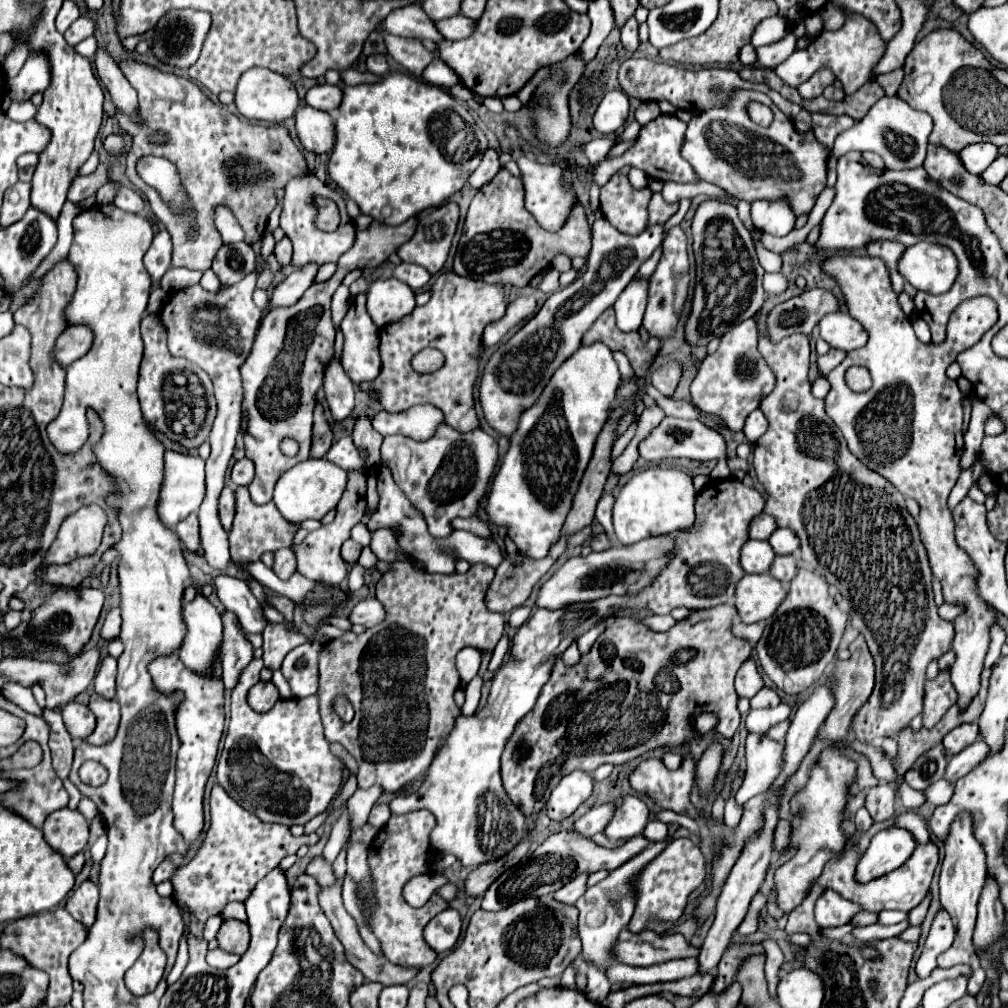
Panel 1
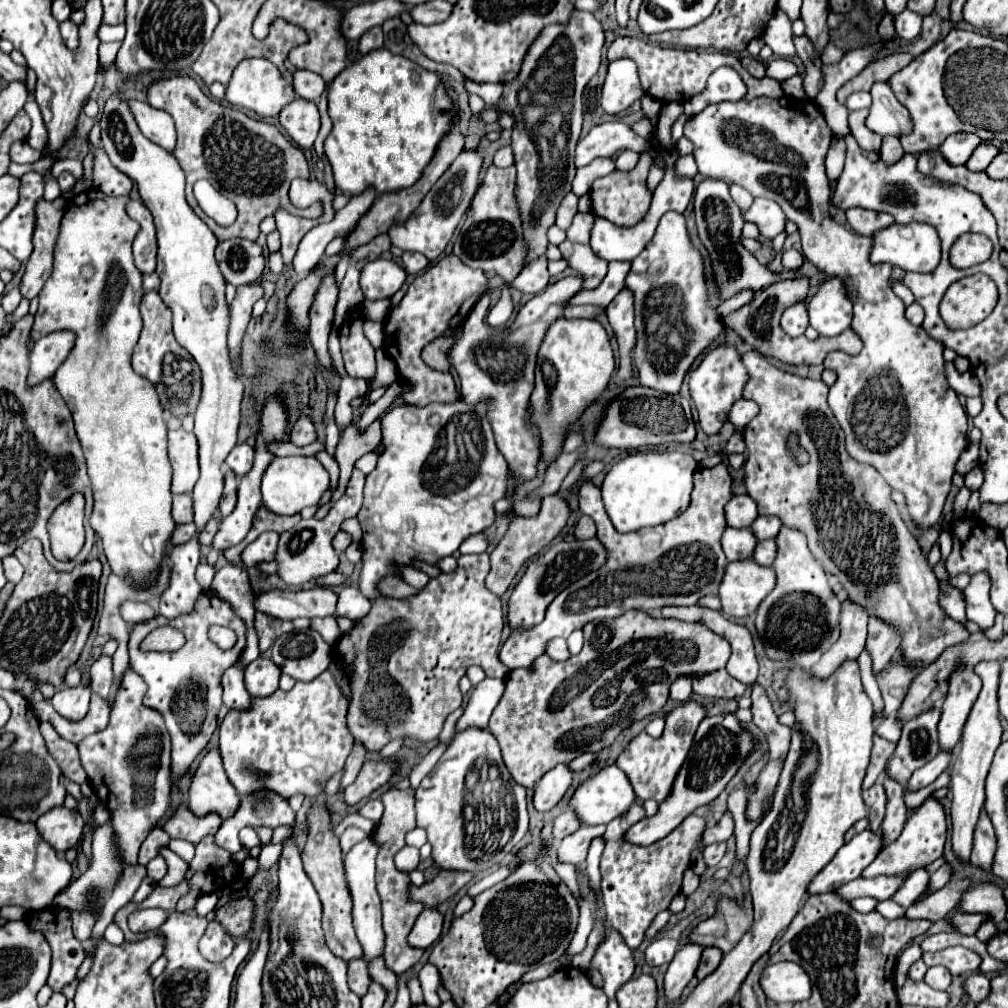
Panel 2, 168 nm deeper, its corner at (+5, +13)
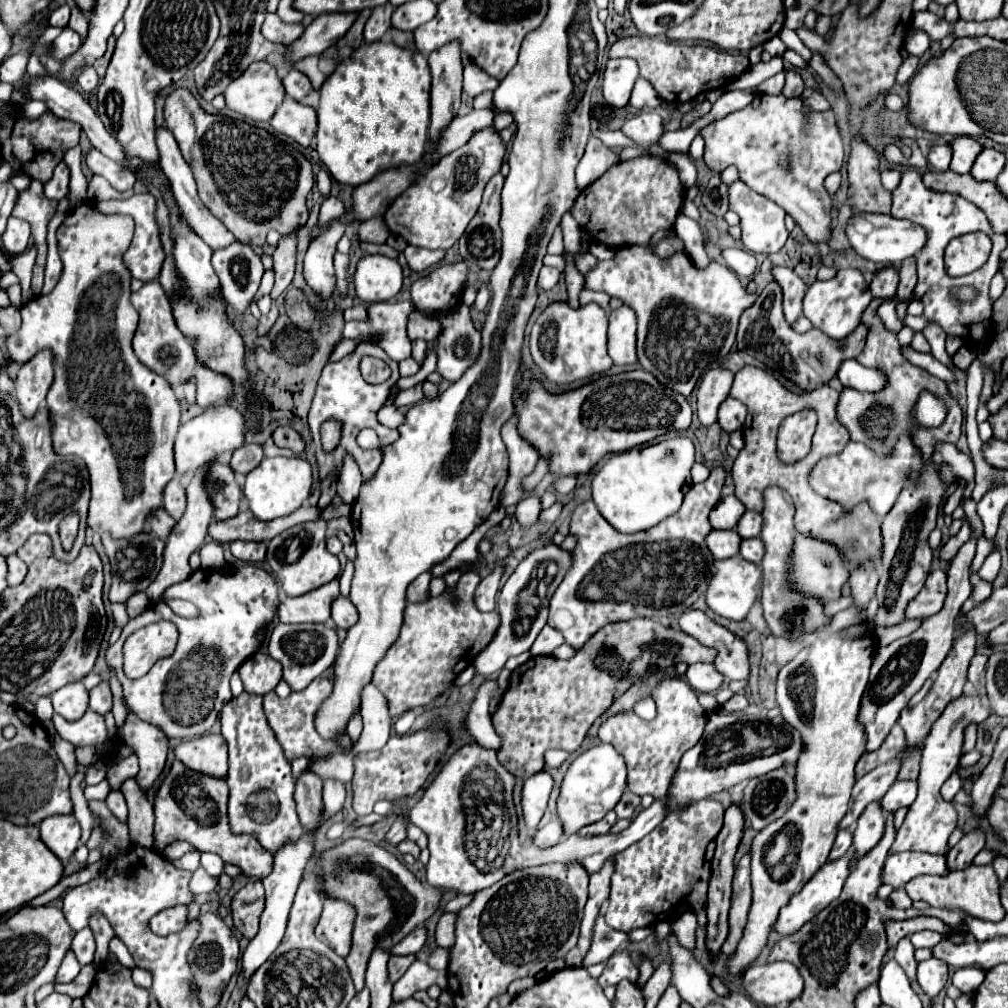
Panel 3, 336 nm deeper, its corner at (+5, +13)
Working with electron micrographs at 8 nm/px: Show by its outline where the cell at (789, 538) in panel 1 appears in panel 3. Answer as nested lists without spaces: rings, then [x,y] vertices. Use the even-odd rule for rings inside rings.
[[[745,511],[745,515],[743,515],[741,521],[737,523],[737,533],[741,533],[743,539],[751,539],[751,537],[759,537],[761,527],[763,527],[763,517],[761,517],[761,513]]]

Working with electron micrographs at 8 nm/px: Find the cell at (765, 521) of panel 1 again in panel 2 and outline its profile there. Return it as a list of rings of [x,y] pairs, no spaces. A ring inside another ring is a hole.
[[[733,495],[733,499],[725,505],[727,527],[749,527],[751,519],[755,517],[757,517],[755,501],[747,495]]]

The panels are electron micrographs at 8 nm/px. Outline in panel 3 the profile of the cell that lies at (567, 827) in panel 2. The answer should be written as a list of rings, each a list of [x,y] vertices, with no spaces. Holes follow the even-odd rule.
[[[553,819],[551,823],[547,823],[543,829],[539,829],[535,833],[535,845],[537,847],[553,847],[555,843],[559,843],[561,837],[563,837],[563,827],[561,827],[559,819]]]

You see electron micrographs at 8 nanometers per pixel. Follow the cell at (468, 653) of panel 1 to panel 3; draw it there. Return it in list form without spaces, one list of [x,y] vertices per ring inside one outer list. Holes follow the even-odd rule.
[[[555,543],[545,545],[529,553],[515,573],[507,579],[499,593],[499,615],[501,615],[501,625],[497,629],[497,635],[493,641],[487,645],[487,649],[477,655],[473,667],[479,675],[493,675],[495,671],[501,671],[505,661],[513,655],[521,655],[523,651],[531,649],[535,637],[547,623],[547,609],[549,609],[549,599],[559,587],[559,583],[565,579],[567,569],[571,569],[573,563],[573,551],[563,549]]]

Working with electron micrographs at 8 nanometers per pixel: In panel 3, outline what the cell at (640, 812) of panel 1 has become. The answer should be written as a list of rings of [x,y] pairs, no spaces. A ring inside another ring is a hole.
[[[601,743],[597,747],[591,747],[577,759],[573,759],[557,799],[557,813],[563,823],[565,835],[573,835],[581,827],[603,819],[603,815],[607,815],[621,801],[625,789],[627,789],[625,763],[623,757],[619,757],[619,753],[611,745]]]

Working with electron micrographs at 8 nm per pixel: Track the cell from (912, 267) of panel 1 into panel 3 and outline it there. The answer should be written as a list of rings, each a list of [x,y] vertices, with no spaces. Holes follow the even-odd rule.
[[[857,213],[849,219],[847,225],[847,237],[851,247],[865,259],[883,263],[883,265],[893,265],[901,263],[907,257],[915,257],[923,247],[927,245],[927,231],[925,227],[919,227],[917,223],[911,223],[907,219],[895,219],[891,215],[871,215],[871,213]]]

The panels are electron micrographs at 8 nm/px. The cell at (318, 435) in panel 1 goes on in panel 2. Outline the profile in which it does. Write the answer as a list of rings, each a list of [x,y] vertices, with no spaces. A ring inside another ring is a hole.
[[[299,417],[289,433],[289,441],[297,447],[305,447],[305,445],[313,443],[315,439],[317,439],[317,433],[315,433],[315,427],[309,421],[309,417]]]

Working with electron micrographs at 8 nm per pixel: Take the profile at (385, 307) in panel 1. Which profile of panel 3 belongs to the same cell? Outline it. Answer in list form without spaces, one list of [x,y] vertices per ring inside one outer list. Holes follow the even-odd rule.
[[[367,255],[357,263],[355,291],[367,303],[387,301],[395,297],[403,285],[403,271],[395,259],[383,255]]]

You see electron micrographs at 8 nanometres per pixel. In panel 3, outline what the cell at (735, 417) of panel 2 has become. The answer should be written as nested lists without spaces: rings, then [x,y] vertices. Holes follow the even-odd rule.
[[[727,397],[719,407],[719,419],[717,421],[719,421],[723,431],[731,433],[731,431],[737,431],[743,427],[745,417],[747,417],[747,407],[741,401]]]

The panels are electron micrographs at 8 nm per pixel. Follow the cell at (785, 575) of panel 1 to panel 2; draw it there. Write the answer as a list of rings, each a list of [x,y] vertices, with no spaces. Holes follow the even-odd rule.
[[[773,539],[759,541],[755,551],[753,551],[753,559],[759,565],[771,565],[773,559],[775,559],[775,541]]]

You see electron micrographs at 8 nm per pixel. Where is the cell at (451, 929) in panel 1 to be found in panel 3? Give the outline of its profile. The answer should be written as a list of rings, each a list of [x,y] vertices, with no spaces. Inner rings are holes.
[[[417,927],[413,929],[407,937],[403,937],[393,949],[391,953],[393,955],[409,955],[409,953],[419,953],[423,949],[427,941],[427,929],[425,927]]]

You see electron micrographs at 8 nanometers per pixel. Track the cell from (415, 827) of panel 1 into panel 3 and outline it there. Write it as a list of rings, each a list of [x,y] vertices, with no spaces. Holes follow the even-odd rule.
[[[391,955],[391,959],[389,959],[389,981],[395,983],[407,971],[407,967],[413,961],[415,961],[415,955],[407,955],[407,957],[403,957],[403,955],[399,955],[399,957]]]

